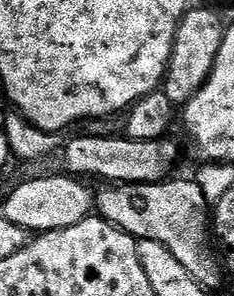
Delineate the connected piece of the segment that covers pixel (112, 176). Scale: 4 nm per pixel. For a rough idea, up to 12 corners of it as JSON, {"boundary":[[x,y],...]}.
{"boundary":[[81,134],[60,151],[66,175],[105,184],[164,182],[181,146]]}

